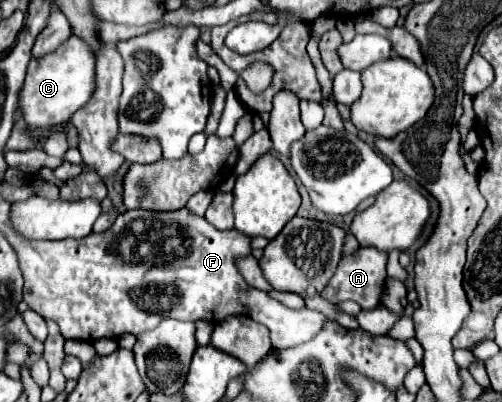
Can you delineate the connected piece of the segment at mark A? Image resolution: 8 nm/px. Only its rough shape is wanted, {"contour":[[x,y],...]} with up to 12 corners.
{"contour":[[360,248],[342,256],[322,298],[380,302],[388,254]]}

